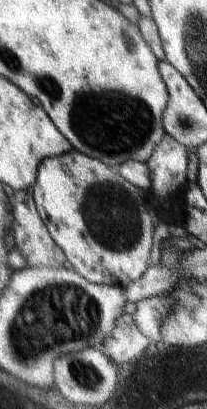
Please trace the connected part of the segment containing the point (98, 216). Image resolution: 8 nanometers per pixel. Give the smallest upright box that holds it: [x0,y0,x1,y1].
[32,149,158,289]

